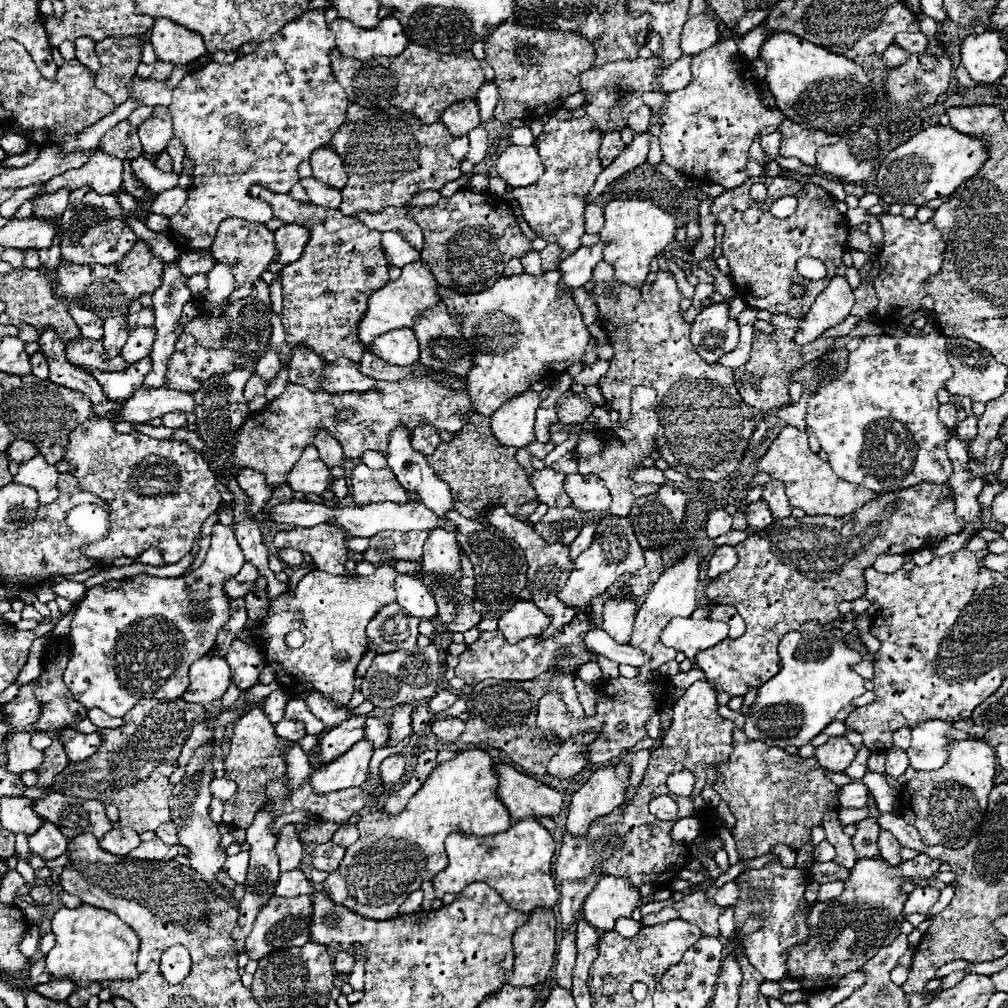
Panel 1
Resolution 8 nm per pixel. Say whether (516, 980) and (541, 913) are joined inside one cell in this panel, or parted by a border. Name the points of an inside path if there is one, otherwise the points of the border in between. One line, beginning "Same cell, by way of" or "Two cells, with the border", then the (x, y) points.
Same cell, by way of (540, 960)

